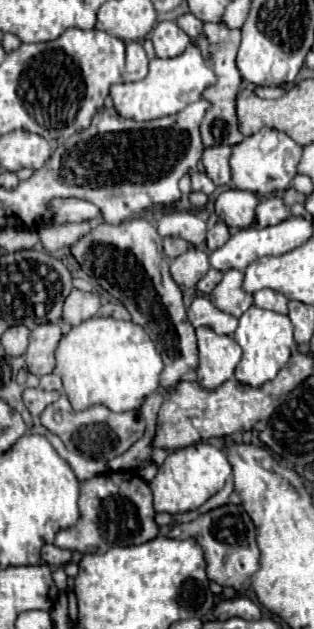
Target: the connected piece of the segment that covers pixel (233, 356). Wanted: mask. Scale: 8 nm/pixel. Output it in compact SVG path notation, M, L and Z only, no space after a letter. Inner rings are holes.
M196 328L196 338L200 354L200 366L196 370L198 384L206 390L214 390L234 376L242 348L234 338L216 334L210 328Z

